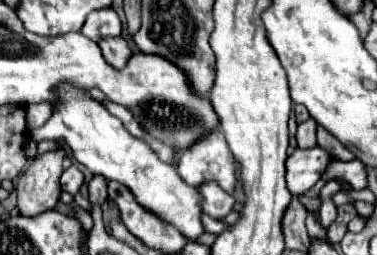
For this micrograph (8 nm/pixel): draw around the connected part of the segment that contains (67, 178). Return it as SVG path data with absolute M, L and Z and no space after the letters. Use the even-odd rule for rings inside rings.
M70 165L64 173L62 173L62 189L68 191L70 195L74 195L84 183L84 175L76 165Z

